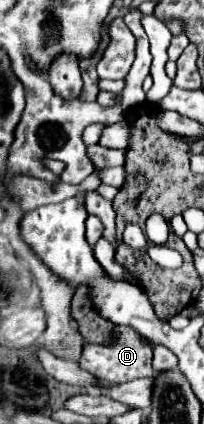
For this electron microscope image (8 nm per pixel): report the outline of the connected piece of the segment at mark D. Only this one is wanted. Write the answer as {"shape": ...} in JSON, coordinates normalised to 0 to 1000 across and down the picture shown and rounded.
{"shape":[[[564,771],[554,804],[534,814],[417,809],[387,861],[485,894],[554,899],[554,903],[613,903],[613,899],[652,899],[691,889],[740,889],[750,884],[740,847],[750,847],[750,818],[701,790],[681,790],[652,771]]]}

